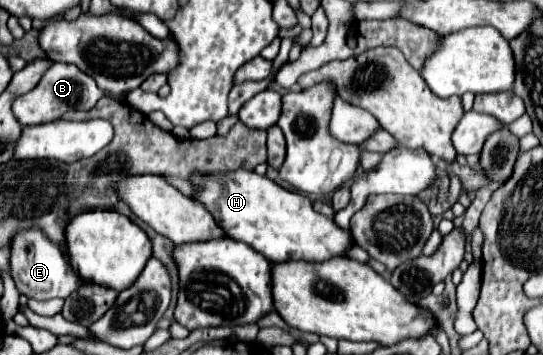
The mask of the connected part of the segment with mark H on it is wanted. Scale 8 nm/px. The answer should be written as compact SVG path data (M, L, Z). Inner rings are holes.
M232 171L230 175L214 175L214 179L194 175L192 183L202 189L194 195L194 199L206 205L206 209L218 219L218 225L232 239L262 253L272 265L300 259L318 263L332 257L346 257L354 247L352 233L338 227L334 219L314 211L312 201L306 195L292 193L258 173Z

